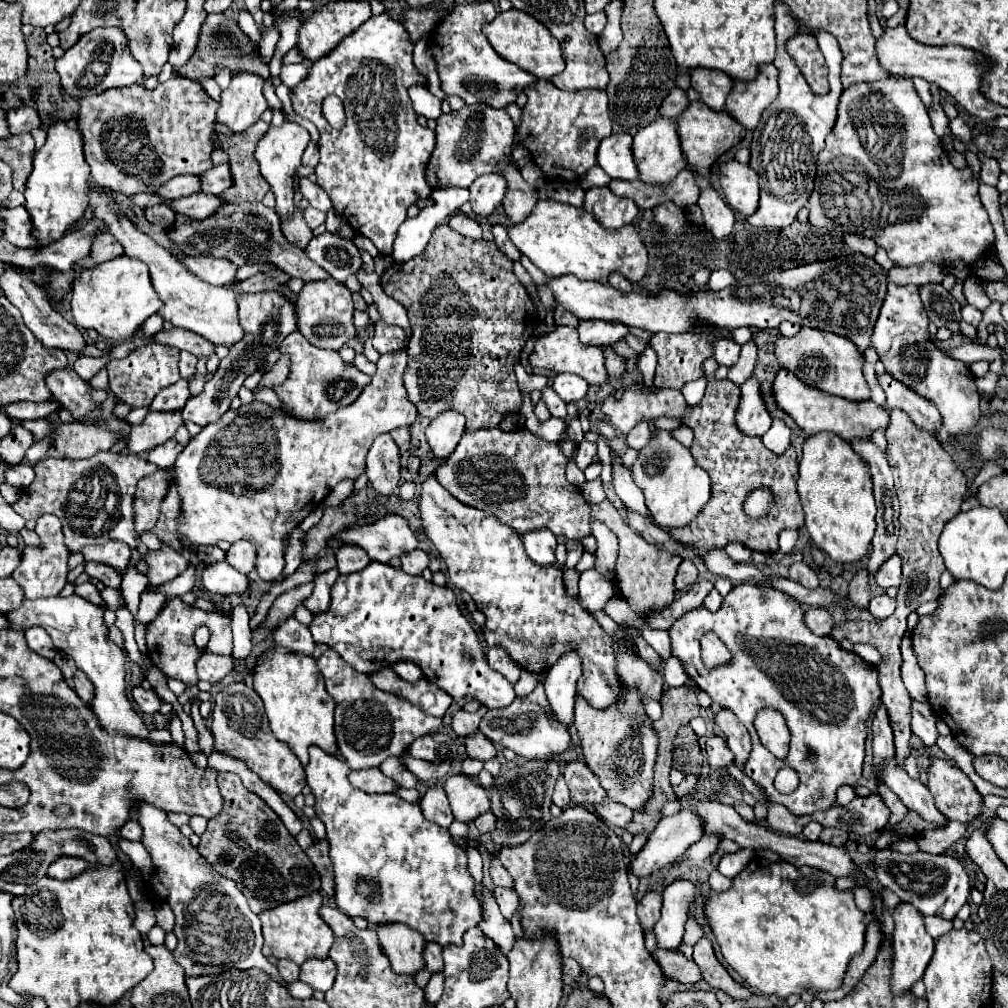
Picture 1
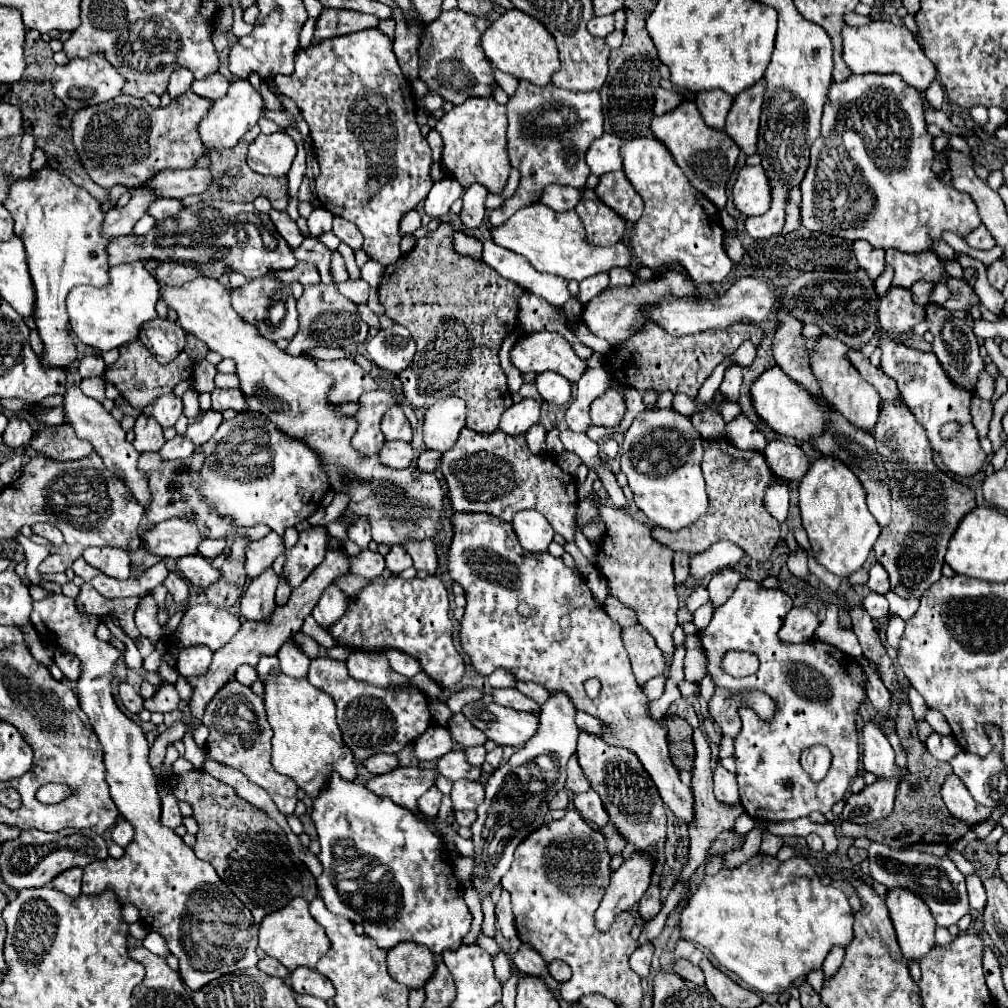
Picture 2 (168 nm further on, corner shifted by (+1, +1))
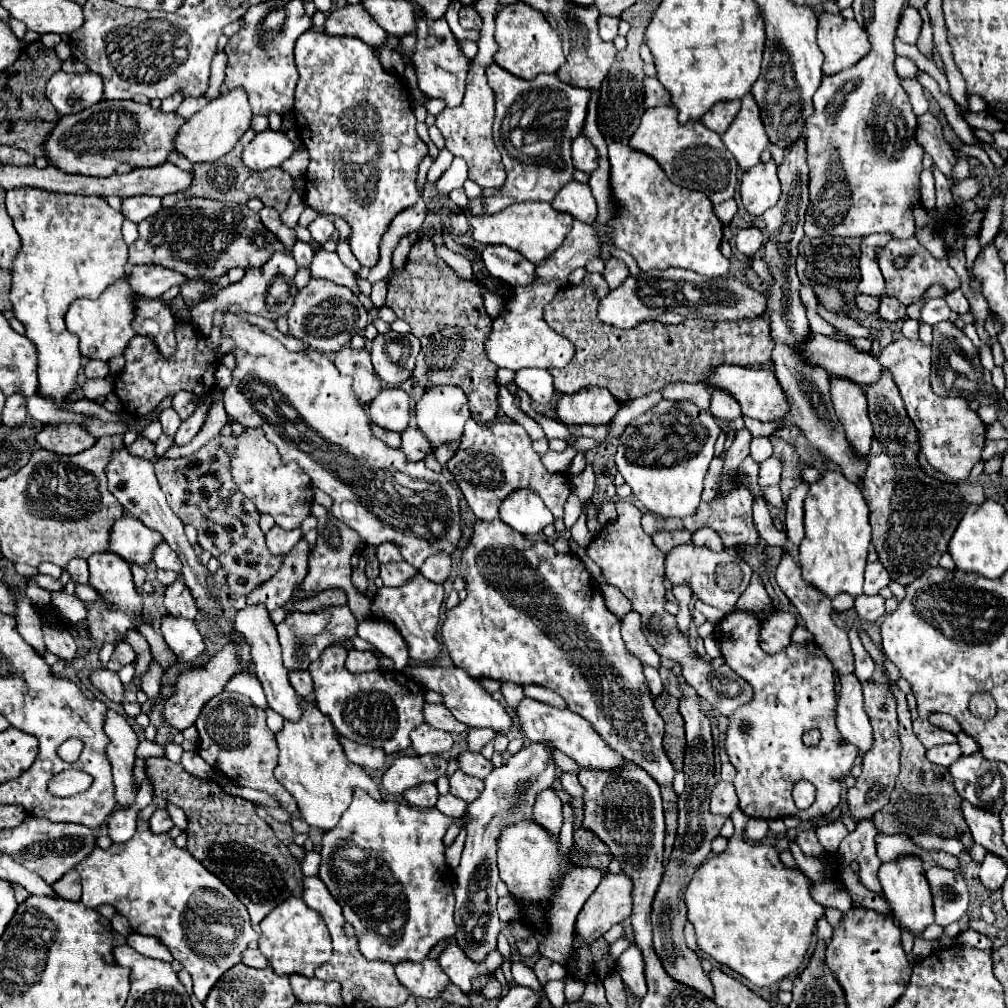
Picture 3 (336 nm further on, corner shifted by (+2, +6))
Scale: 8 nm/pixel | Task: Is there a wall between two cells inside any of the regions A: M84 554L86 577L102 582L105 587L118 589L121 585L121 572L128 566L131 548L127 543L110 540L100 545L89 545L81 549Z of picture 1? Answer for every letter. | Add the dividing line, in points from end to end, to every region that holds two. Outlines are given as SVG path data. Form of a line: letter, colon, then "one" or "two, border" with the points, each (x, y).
A: two, border (86, 562), (103, 562), (121, 571)

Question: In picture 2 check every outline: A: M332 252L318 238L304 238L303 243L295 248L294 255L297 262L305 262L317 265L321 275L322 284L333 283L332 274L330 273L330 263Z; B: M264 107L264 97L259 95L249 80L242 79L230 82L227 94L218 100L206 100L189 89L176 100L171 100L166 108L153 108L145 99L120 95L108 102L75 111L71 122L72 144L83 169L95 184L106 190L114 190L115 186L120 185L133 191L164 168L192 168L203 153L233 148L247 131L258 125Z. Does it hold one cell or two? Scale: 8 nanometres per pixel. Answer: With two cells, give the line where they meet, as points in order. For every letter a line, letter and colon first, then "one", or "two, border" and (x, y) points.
A: one
B: two, border (212, 101), (196, 126), (198, 138), (204, 148), (204, 152)

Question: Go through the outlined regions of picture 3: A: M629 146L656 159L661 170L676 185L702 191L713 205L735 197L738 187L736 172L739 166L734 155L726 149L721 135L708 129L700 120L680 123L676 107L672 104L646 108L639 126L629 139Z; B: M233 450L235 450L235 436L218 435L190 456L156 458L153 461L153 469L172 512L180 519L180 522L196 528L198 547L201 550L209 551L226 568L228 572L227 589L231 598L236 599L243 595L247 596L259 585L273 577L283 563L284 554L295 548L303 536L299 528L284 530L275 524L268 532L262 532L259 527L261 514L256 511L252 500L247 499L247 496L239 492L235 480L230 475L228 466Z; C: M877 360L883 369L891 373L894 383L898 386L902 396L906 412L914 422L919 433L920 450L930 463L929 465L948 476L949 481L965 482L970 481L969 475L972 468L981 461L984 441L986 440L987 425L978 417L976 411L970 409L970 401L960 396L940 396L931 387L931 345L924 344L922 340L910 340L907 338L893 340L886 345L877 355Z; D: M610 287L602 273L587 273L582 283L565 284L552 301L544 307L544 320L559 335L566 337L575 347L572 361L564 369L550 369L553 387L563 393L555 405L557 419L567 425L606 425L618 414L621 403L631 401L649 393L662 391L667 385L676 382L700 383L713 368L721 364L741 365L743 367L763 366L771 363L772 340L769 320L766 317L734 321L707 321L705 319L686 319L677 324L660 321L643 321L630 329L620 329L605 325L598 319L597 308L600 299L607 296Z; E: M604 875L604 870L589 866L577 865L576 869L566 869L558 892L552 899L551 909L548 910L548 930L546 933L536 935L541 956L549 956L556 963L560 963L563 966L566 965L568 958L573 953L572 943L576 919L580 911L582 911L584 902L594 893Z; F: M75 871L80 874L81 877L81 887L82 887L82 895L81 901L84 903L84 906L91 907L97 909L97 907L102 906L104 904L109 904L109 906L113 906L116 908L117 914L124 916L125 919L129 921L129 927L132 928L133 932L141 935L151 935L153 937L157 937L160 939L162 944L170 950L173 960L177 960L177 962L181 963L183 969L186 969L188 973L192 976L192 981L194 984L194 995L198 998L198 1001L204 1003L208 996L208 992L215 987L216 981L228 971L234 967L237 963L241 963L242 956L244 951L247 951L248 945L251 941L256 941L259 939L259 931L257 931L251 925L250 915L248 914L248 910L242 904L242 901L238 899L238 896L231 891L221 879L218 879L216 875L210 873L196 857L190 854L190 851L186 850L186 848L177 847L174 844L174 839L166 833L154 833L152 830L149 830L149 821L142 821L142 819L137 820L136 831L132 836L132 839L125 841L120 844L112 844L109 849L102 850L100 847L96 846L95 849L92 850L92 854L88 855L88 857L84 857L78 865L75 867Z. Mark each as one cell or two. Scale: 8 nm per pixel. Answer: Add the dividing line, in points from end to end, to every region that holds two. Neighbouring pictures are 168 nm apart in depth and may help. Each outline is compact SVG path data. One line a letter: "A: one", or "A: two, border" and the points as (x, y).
A: one
B: two, border (265, 533), (264, 542), (266, 548), (272, 554), (282, 556)
C: one
D: two, border (563, 394), (570, 394), (586, 386), (603, 386), (621, 402)
E: one
F: one

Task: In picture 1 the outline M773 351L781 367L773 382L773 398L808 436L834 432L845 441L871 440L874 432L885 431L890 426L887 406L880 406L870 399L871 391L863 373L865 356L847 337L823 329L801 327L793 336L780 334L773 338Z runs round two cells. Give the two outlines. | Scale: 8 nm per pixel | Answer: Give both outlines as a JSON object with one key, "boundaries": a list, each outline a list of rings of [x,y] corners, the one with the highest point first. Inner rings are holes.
{"boundaries":[[[[801,327],[793,336],[780,334],[773,338],[773,351],[781,369],[790,371],[812,388],[850,400],[866,400],[871,397],[863,373],[865,356],[847,337],[823,329]]],[[[779,369],[773,382],[773,398],[778,407],[788,413],[796,425],[808,436],[818,432],[834,432],[845,441],[871,440],[874,432],[885,431],[890,426],[890,413],[887,406],[880,406],[872,399],[850,400],[830,395],[812,388],[786,369]]]]}

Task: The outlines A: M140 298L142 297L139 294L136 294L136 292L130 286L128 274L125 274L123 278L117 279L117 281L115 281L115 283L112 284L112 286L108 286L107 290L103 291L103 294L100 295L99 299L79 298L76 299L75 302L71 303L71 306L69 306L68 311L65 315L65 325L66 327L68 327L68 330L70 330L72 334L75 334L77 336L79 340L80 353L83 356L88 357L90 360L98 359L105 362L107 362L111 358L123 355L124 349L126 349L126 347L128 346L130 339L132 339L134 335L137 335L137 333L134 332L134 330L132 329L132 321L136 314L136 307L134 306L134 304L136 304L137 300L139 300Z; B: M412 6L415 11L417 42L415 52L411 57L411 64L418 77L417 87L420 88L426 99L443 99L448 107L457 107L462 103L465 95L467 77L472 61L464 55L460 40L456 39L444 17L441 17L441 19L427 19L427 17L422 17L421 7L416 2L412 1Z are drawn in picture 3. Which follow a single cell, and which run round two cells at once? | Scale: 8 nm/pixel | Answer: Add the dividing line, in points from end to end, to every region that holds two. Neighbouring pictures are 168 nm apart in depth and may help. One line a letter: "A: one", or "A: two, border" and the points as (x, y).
A: one
B: one

